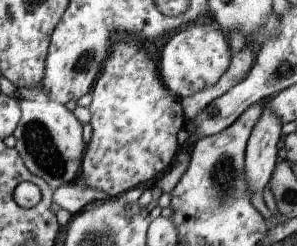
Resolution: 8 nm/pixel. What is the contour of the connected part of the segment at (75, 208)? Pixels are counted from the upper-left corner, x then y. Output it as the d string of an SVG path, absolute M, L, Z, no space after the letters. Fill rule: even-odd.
M64 184L53 191L52 202L68 210L72 215L83 210L89 203L109 198L104 190L92 190L90 186L84 184Z

